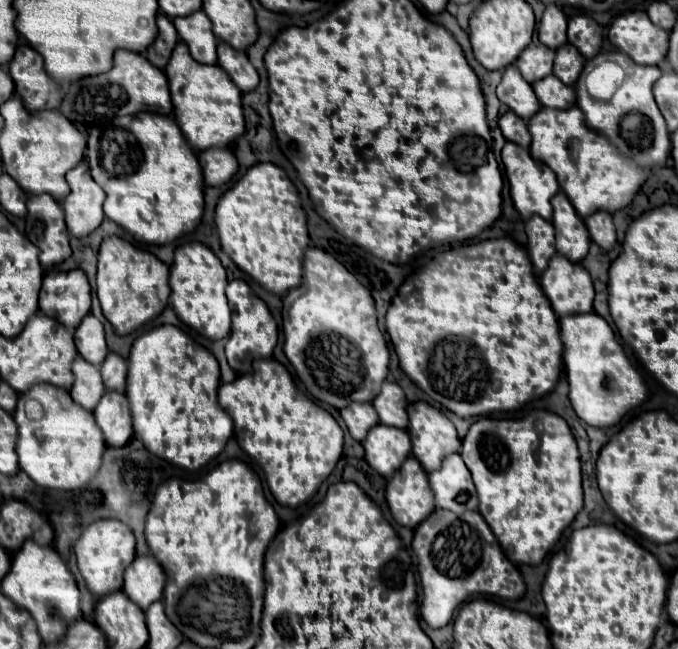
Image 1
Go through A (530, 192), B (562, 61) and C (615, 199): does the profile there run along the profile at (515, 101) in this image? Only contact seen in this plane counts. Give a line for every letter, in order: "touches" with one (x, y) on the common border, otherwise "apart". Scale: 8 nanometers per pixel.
A: apart
B: apart
C: touches (534, 113)

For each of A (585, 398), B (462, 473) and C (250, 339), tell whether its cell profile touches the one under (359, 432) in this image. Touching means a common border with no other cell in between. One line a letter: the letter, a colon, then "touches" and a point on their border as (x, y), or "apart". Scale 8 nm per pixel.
A: apart
B: apart
C: apart

